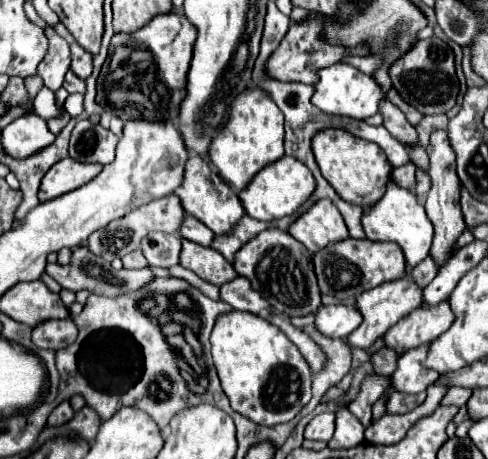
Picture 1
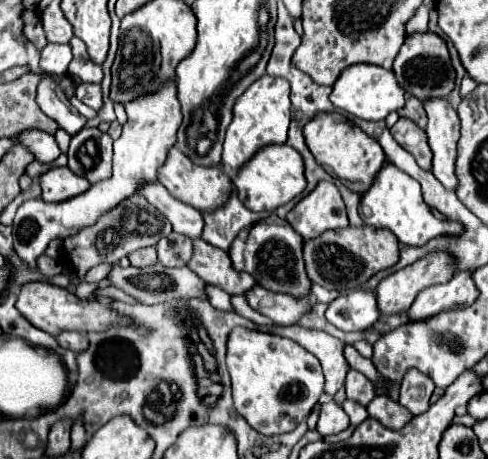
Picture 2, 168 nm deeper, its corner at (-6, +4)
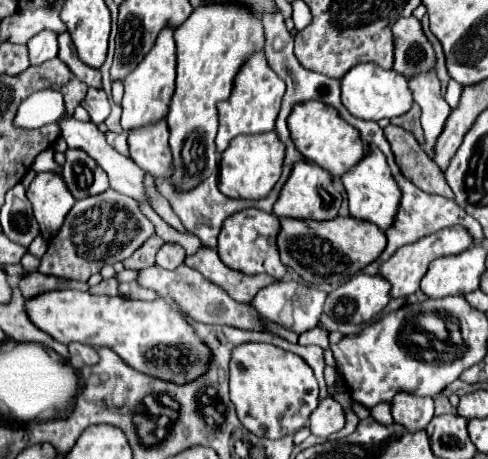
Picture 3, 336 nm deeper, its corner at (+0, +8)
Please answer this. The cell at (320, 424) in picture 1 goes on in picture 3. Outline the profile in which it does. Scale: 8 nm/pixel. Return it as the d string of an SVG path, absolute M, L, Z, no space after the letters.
M330 396L320 400L318 408L310 416L310 430L314 436L330 436L344 428L344 410Z

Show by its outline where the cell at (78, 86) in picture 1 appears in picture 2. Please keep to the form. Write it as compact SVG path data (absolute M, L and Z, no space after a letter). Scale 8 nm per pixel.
M82 82L78 88L76 88L76 98L82 100L84 104L88 104L90 108L98 110L102 106L102 92L100 92L100 86L98 84L88 84L88 82Z

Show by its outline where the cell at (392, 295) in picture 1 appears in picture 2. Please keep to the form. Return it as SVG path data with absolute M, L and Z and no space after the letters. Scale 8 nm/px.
M436 252L436 254L426 254L424 258L420 258L418 262L386 276L378 288L376 288L376 300L378 300L378 310L382 316L392 316L392 314L402 314L406 308L410 308L410 304L414 302L414 296L424 290L424 288L430 288L430 286L438 286L438 284L444 284L452 278L454 274L454 266L452 266L452 258L442 254L442 252Z

